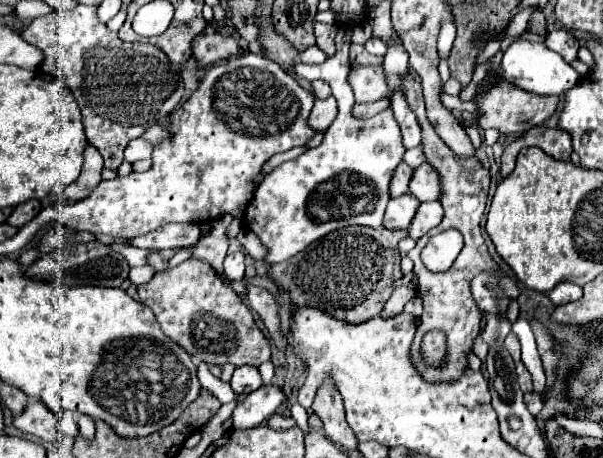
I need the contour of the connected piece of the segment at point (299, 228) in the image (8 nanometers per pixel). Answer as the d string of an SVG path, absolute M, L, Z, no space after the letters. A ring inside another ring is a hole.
M339 31L335 43L337 53L325 63L295 65L295 73L299 77L307 81L327 81L333 89L333 97L339 105L339 115L325 131L329 141L321 141L319 147L307 149L297 159L285 161L273 169L255 191L255 197L243 215L243 227L253 231L261 245L267 249L267 255L263 257L265 265L287 261L289 257L309 247L313 241L339 227L381 227L385 205L389 201L389 177L405 153L391 109L385 109L371 119L355 119L351 115L355 103L353 91L347 85L347 73L351 65L351 31Z

